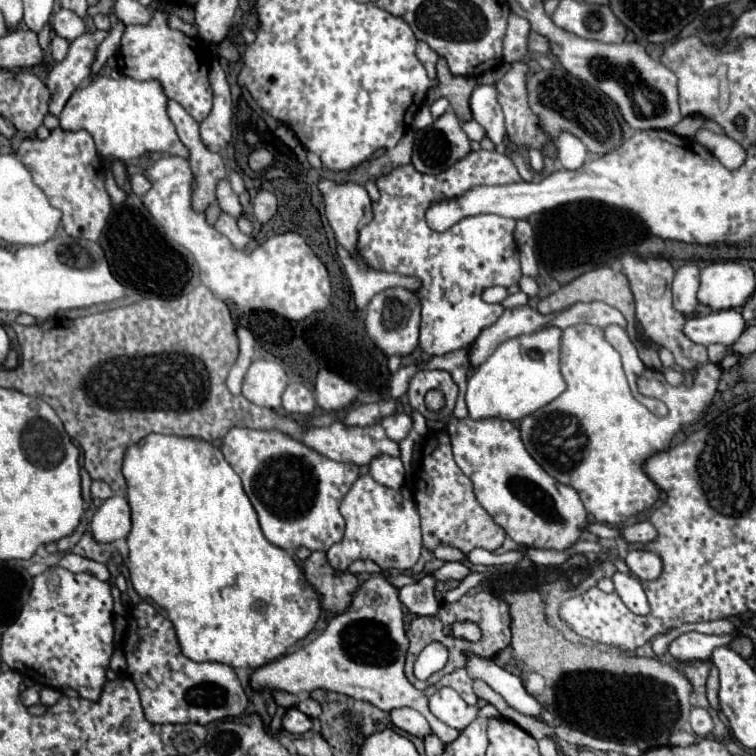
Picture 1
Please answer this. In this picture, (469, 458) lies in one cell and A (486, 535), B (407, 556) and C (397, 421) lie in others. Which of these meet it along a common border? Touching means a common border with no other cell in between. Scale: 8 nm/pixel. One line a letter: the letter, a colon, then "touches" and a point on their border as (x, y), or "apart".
A: touches (472, 485)
B: apart
C: apart

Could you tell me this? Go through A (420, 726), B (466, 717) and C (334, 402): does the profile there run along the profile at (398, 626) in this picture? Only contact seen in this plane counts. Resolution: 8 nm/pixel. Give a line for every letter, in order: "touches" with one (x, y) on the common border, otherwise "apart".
A: touches (416, 711)
B: touches (460, 697)
C: apart

